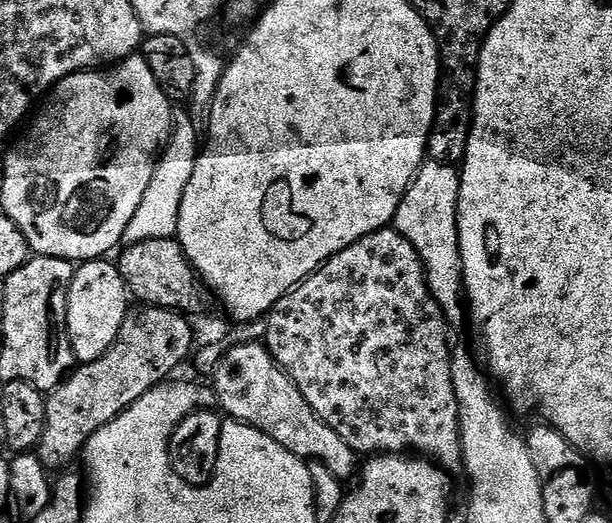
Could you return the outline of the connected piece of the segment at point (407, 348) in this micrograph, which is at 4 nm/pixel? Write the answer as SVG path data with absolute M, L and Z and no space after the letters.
M390 227L380 229L371 235L361 237L351 247L339 251L328 263L321 266L317 272L312 273L302 285L292 289L268 314L269 326L265 329L263 344L270 355L277 361L277 366L283 370L299 387L303 399L359 455L384 455L386 453L399 453L402 455L420 455L425 459L432 459L450 475L462 472L465 460L461 446L461 424L459 423L459 399L455 399L455 383L453 382L454 350L449 350L449 325L450 322L441 309L441 304L433 297L429 289L429 280L425 274L425 264L420 255L415 251L411 242Z

